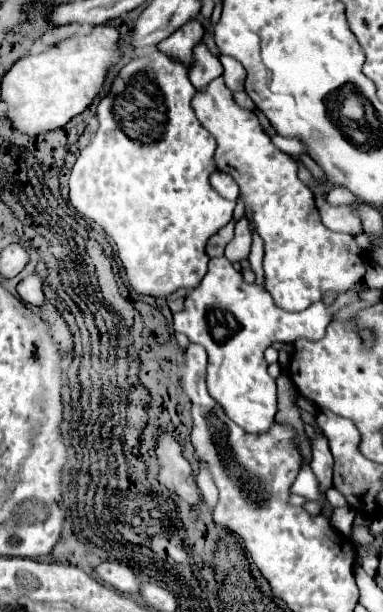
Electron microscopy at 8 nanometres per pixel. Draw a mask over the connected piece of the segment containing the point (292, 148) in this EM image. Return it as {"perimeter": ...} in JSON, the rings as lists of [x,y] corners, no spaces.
{"perimeter":[[[278,132],[272,136],[272,142],[282,150],[288,152],[292,156],[300,156],[300,154],[308,154],[308,148],[304,146],[304,142],[300,138],[284,138]]]}

